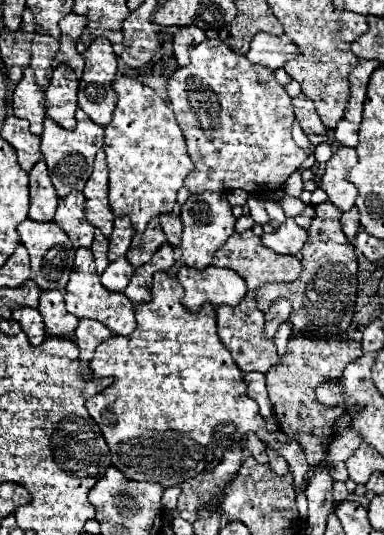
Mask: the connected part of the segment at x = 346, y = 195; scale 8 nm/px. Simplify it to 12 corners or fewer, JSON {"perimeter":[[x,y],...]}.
{"perimeter":[[340,146],[326,162],[320,188],[342,212],[358,190],[346,180],[356,166],[354,148]]}

